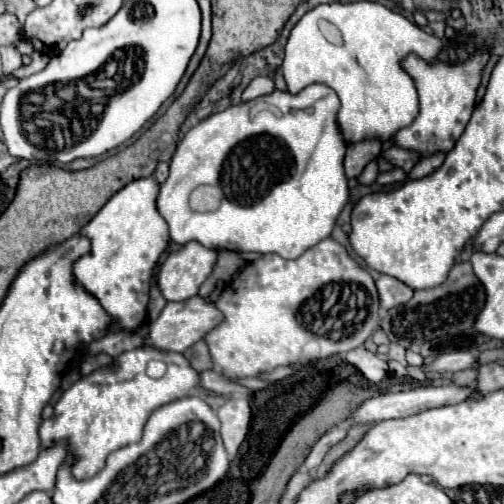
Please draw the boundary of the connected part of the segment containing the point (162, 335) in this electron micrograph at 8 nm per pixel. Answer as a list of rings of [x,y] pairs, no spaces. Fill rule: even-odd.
[[[215,290],[211,296],[211,302],[205,302],[199,296],[193,296],[185,302],[169,302],[159,314],[159,318],[149,324],[149,332],[143,340],[143,346],[163,350],[163,352],[185,352],[189,346],[199,342],[217,322],[221,322],[221,312],[213,306],[217,296],[219,292]]]

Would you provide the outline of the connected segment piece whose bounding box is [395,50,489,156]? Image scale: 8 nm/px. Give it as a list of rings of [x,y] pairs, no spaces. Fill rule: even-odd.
[[[487,50],[471,56],[465,64],[459,62],[457,66],[445,64],[441,60],[427,64],[427,62],[421,62],[421,58],[417,58],[413,54],[409,58],[405,58],[405,62],[401,66],[415,80],[415,86],[419,92],[419,114],[411,126],[405,126],[395,134],[395,142],[403,148],[421,152],[421,156],[429,156],[437,150],[449,152],[455,146],[457,138],[463,134],[463,130],[473,114],[475,92],[477,92],[477,86],[481,80],[481,70],[483,70],[487,58],[489,58]]]

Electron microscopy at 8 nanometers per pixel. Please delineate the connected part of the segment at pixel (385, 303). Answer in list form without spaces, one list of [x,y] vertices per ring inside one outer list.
[[[381,274],[375,280],[375,284],[377,284],[377,292],[379,292],[381,310],[397,308],[397,306],[409,302],[409,298],[413,298],[413,290],[407,284],[403,284],[401,280],[393,278],[393,276]]]

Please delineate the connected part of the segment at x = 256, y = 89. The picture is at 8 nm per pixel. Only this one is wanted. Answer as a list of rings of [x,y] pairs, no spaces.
[[[261,76],[261,78],[255,78],[247,88],[245,88],[245,94],[243,94],[243,100],[255,100],[259,96],[267,96],[275,90],[275,84],[271,78],[267,76]]]

